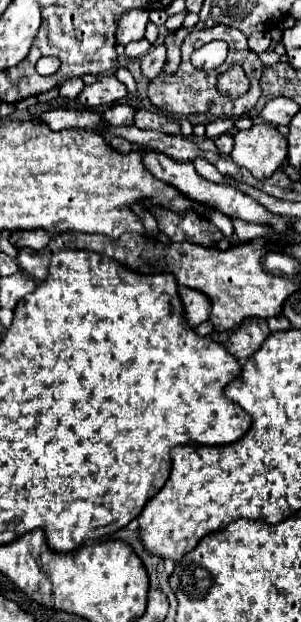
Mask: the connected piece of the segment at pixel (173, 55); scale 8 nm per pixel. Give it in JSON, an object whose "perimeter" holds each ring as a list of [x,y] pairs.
{"perimeter":[[[184,27],[168,34],[168,38],[164,42],[166,48],[168,48],[168,62],[164,66],[164,72],[166,74],[174,74],[178,70],[178,64],[180,64],[180,46],[182,46],[184,38],[186,38],[186,28]]]}

